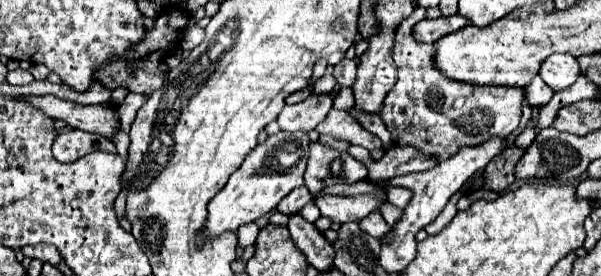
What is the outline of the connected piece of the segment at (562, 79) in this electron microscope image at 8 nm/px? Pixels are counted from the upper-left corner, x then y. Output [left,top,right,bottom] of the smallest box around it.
[538,55,580,91]

